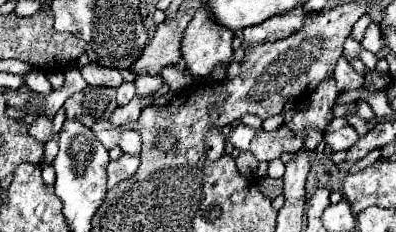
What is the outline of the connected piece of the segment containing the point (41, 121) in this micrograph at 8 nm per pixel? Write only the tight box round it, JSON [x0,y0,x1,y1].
[29,114,53,144]

